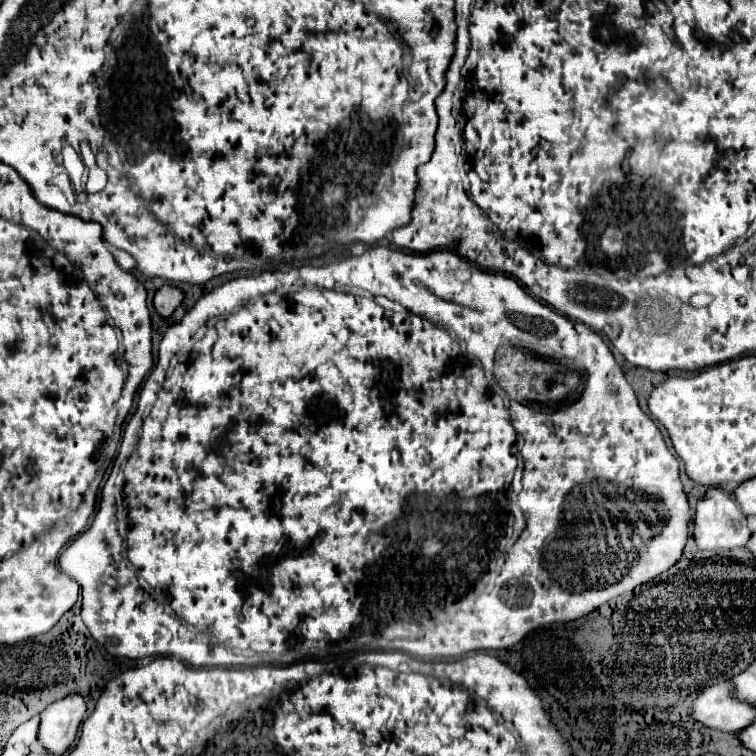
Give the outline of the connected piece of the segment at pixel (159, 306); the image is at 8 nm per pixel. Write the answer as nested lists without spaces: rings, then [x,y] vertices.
[[[163,285],[157,291],[153,303],[155,303],[155,309],[157,309],[157,313],[161,317],[169,317],[181,305],[183,297],[185,297],[185,293],[179,287],[175,287],[175,285]]]

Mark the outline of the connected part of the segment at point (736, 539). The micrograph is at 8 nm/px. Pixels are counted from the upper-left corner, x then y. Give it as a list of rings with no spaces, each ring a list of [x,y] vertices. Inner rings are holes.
[[[713,487],[709,495],[699,499],[695,509],[695,543],[703,551],[717,551],[717,549],[733,549],[733,547],[745,547],[751,539],[751,531],[747,527],[745,515],[737,509],[737,503],[719,487]]]

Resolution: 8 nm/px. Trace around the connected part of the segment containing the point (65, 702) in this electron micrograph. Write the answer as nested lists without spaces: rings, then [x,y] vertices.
[[[79,693],[67,695],[61,701],[51,703],[41,713],[39,725],[39,741],[51,753],[65,753],[77,735],[79,723],[83,721],[87,711],[85,699]]]

